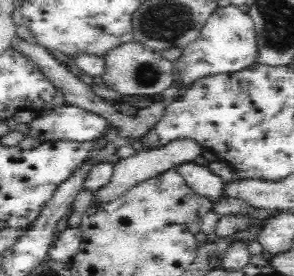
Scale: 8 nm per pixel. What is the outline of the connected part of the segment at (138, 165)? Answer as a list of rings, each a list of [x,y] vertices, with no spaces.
[[[179,139],[171,141],[169,145],[157,149],[145,149],[137,151],[135,154],[120,159],[117,165],[114,165],[111,181],[101,187],[93,195],[93,199],[99,202],[99,205],[105,202],[113,201],[117,197],[121,197],[123,193],[127,193],[129,189],[133,189],[138,183],[157,177],[160,173],[166,172],[168,169],[179,167],[179,165],[185,165],[185,163],[194,162],[199,155],[201,155],[202,147],[191,139]]]

